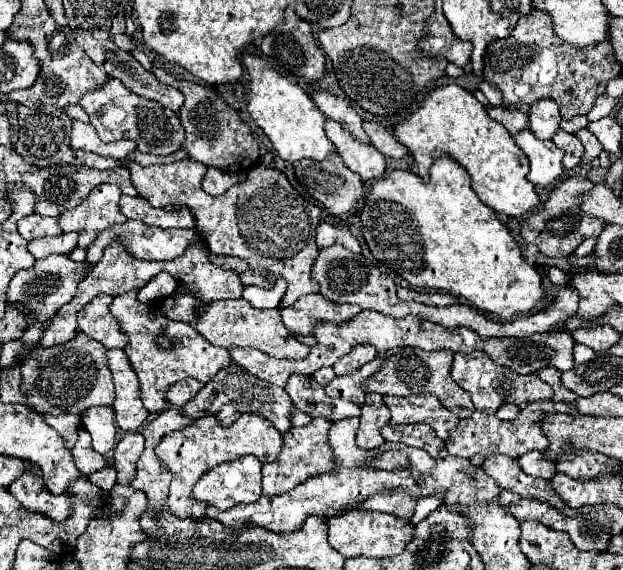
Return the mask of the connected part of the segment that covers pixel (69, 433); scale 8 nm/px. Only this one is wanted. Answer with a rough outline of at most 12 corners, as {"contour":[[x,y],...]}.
{"contour":[[77,414],[43,416],[63,438],[67,448],[77,442],[81,418]]}

